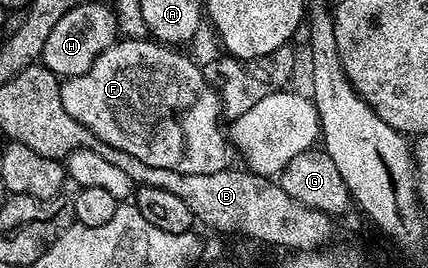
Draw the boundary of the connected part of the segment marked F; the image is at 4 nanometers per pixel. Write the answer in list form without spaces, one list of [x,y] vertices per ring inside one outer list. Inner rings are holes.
[[[151,38],[116,39],[109,50],[102,52],[97,58],[97,62],[93,62],[93,66],[89,70],[85,70],[85,74],[68,76],[60,83],[61,106],[65,106],[65,111],[77,122],[81,122],[81,126],[85,126],[85,130],[93,130],[93,134],[97,134],[97,138],[101,138],[101,142],[109,142],[109,146],[117,146],[117,150],[125,150],[125,154],[133,154],[133,158],[141,158],[141,162],[145,162],[145,166],[161,166],[165,170],[177,170],[181,174],[217,174],[221,170],[232,167],[233,164],[233,160],[231,160],[232,141],[225,128],[223,132],[223,124],[219,121],[219,115],[222,117],[225,112],[221,96],[213,86],[209,86],[202,67],[198,63],[195,65],[189,57],[182,56],[179,52],[182,51],[160,44]]]

